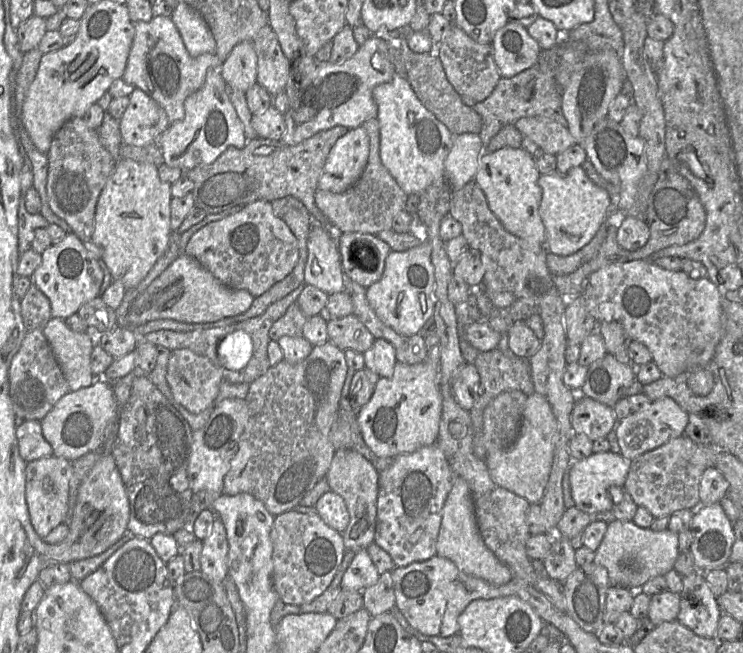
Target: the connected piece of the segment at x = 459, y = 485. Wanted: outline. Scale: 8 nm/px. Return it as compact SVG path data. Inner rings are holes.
M460 477L454 480L443 506L437 555L451 560L460 571L493 585L504 585L512 579L510 568L485 545L478 530L471 491L467 482Z

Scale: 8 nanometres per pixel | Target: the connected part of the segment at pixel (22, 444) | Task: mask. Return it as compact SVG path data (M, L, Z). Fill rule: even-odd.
M18 421L16 438L19 454L26 463L53 455L51 445L43 436L40 421Z

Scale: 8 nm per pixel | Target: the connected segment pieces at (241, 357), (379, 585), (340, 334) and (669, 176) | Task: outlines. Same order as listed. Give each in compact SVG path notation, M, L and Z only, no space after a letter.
M238 330L228 334L218 345L218 357L230 370L240 370L251 360L253 345L250 336Z
M392 571L381 574L375 585L364 589L363 598L371 616L390 612L396 600Z
M353 314L343 318L328 319L327 328L329 342L334 343L341 350L365 353L376 340L367 327Z
M668 157L662 160L657 182L650 193L646 222L649 226L650 237L643 247L634 251L626 250L618 244L618 225L610 225L598 253L590 261L569 275L553 276L559 293L565 299L581 296L586 289L590 275L604 266L635 260L648 260L653 254L664 248L685 245L699 238L706 226L706 211L694 188L678 172Z

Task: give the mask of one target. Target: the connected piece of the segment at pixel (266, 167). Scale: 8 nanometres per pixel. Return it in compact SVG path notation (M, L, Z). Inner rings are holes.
M335 126L294 146L265 138L248 140L242 149L229 146L213 163L201 164L184 171L194 185L191 192L194 206L210 215L258 200L272 202L285 196L294 196L307 208L315 223L330 227L315 203L315 193L332 147L348 131L349 128L345 126Z

